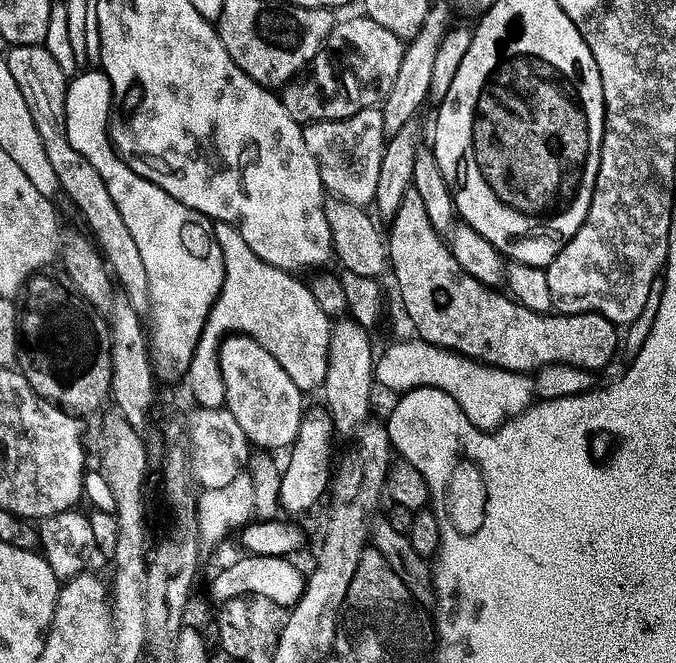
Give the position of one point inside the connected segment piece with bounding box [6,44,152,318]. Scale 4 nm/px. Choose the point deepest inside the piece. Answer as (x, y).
(43, 83)

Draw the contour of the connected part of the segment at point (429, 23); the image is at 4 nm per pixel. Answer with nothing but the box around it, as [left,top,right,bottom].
[382,2,453,138]

